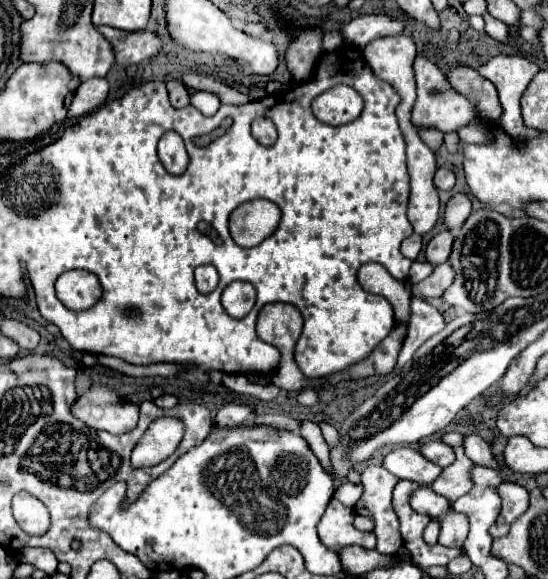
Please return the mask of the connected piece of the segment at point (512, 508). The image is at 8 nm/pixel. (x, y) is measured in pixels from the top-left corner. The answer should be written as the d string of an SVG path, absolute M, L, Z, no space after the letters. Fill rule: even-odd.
M502 483L498 489L498 495L502 499L502 511L496 521L496 527L490 527L492 539L498 539L510 531L510 525L514 519L518 519L528 509L528 491L520 487L518 483Z

